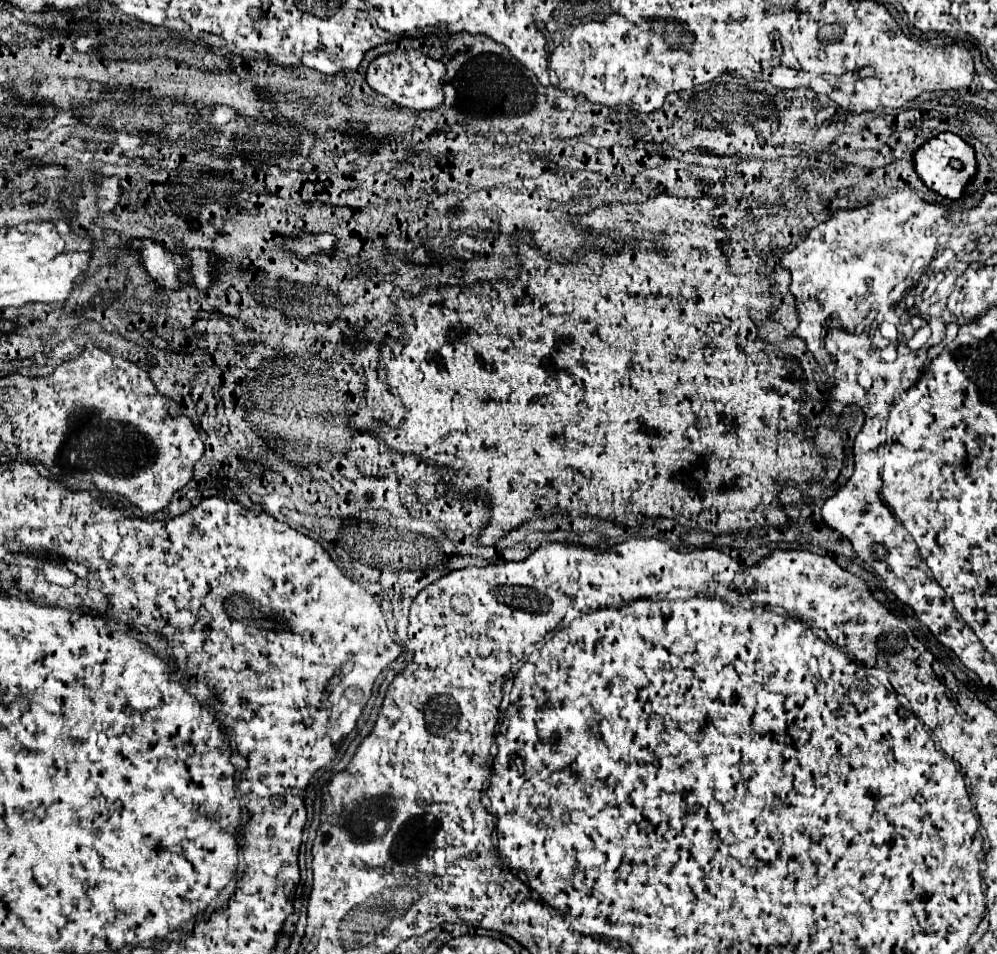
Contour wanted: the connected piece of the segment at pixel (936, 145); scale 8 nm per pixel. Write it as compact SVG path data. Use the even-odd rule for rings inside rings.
M940 133L938 137L926 141L924 145L918 147L918 151L914 153L912 161L914 161L914 171L916 171L916 175L920 177L920 181L922 181L928 189L932 189L934 193L938 193L938 195L942 195L942 197L946 197L946 199L958 199L958 197L962 195L964 185L966 185L966 183L970 181L970 177L976 173L974 149L972 149L968 143L964 143L964 141L962 141L958 135L954 135L954 133ZM952 157L962 161L964 167L962 167L960 171L954 171L954 169L948 167L948 161L950 161Z

